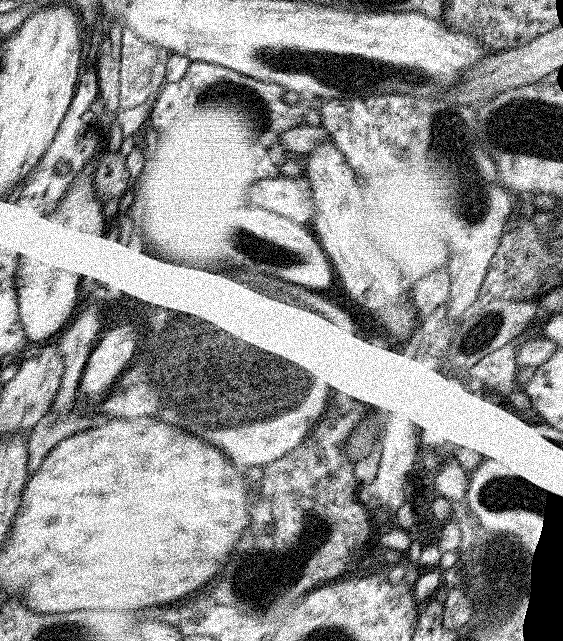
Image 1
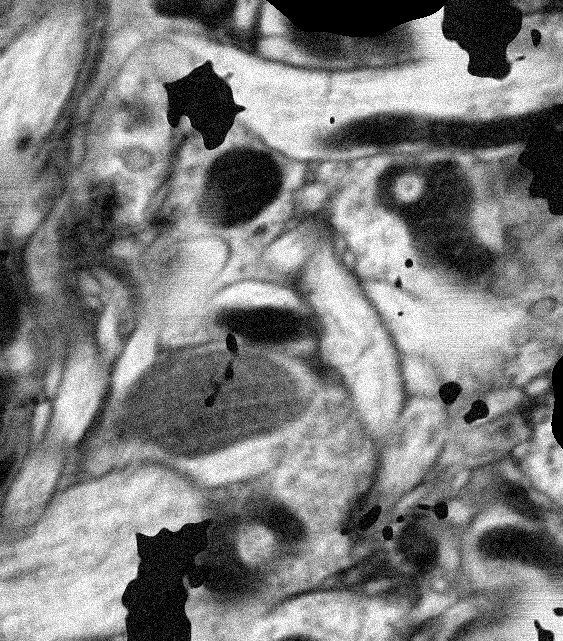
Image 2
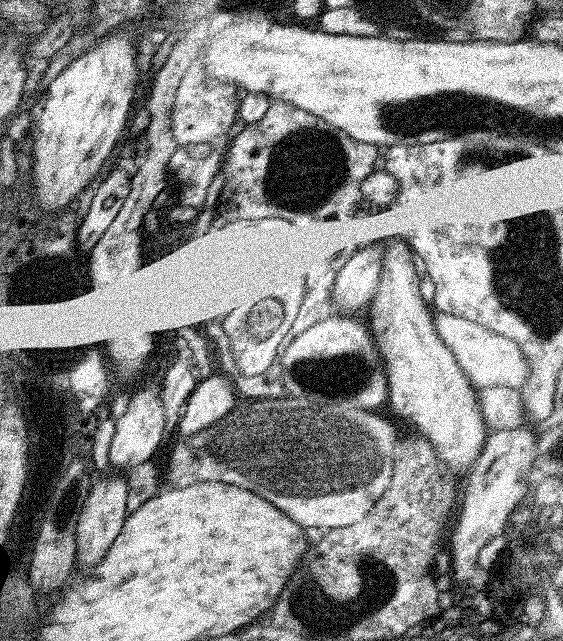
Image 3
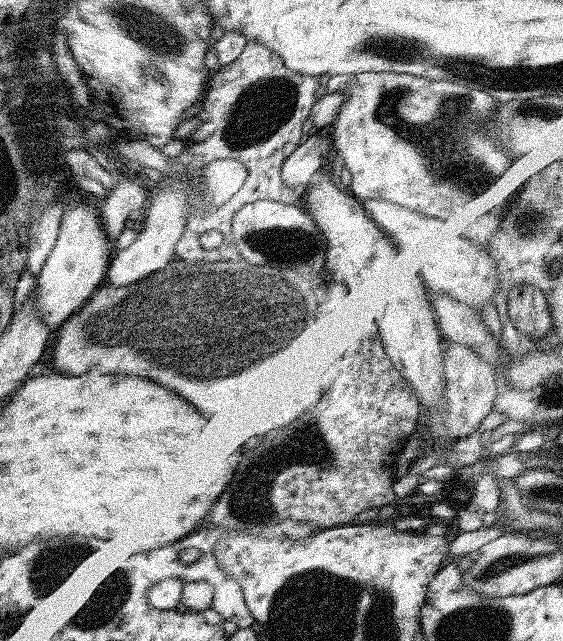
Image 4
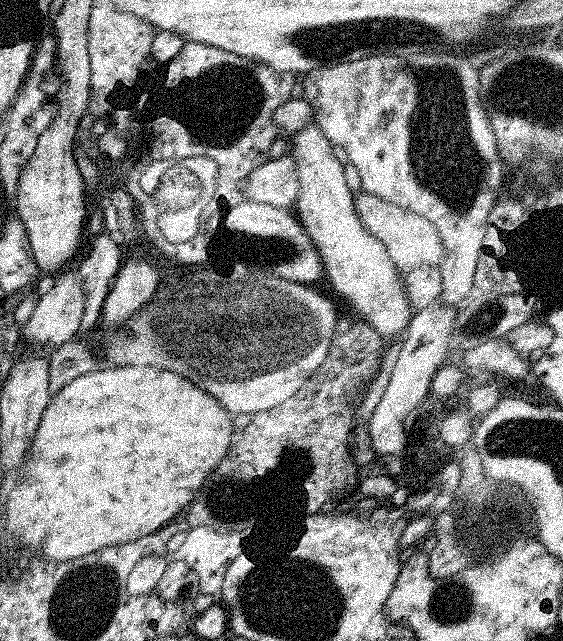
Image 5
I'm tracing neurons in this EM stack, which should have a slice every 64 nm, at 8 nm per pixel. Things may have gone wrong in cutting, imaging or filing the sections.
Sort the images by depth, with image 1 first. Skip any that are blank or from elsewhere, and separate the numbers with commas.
1, 5, 3, 2, 4

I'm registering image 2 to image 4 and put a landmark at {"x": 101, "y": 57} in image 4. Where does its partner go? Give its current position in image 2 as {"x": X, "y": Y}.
{"x": 103, "y": 163}

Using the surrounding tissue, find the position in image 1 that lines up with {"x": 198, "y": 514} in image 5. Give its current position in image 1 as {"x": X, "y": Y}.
{"x": 224, "y": 589}

